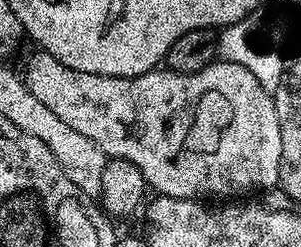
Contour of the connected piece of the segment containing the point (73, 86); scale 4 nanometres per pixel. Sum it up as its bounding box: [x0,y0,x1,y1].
[21,49,281,201]

